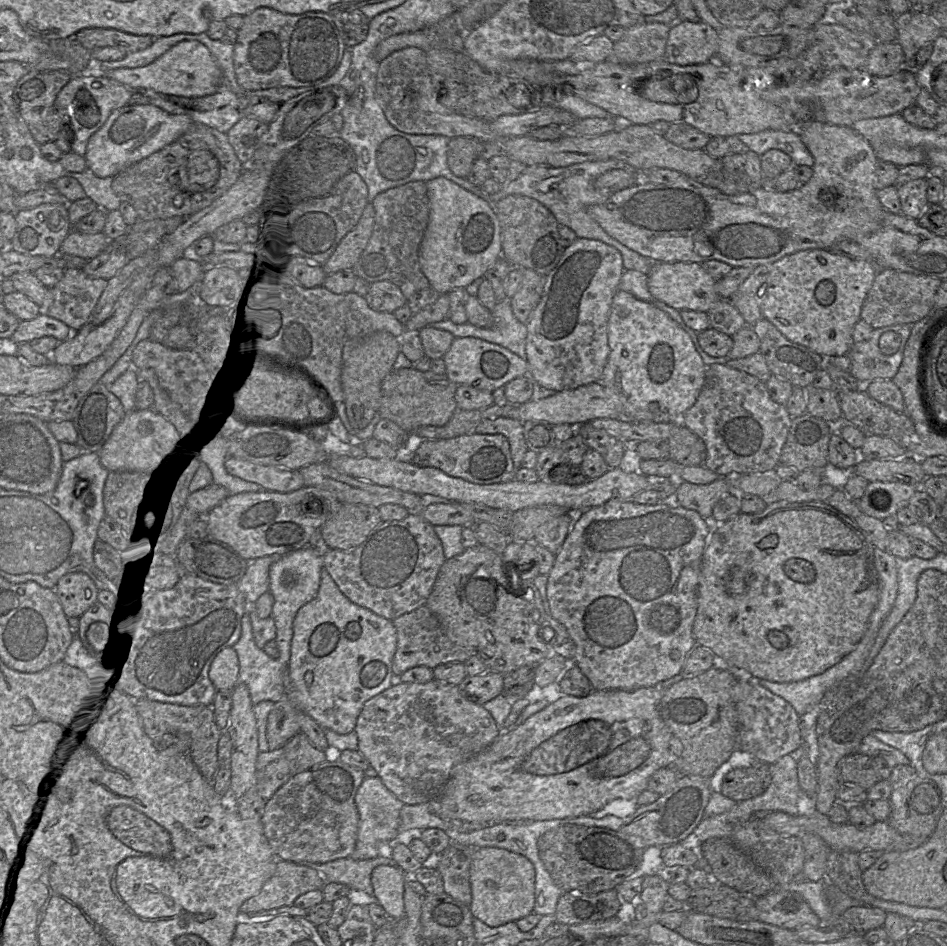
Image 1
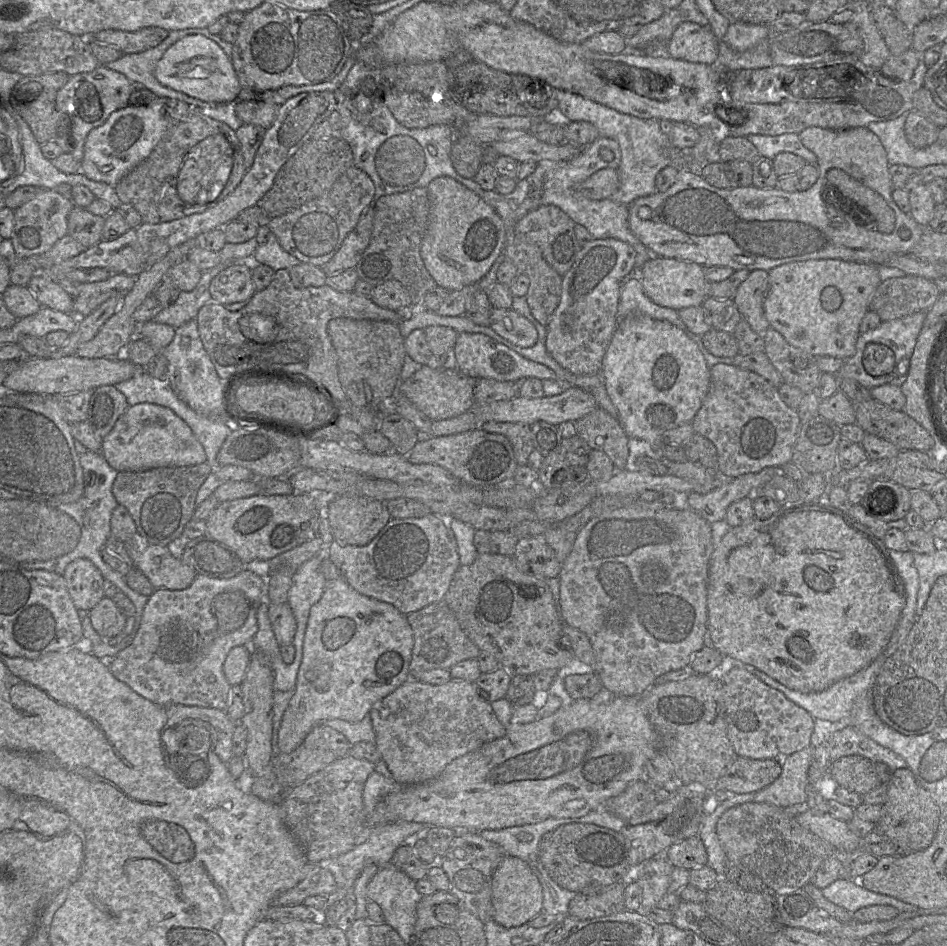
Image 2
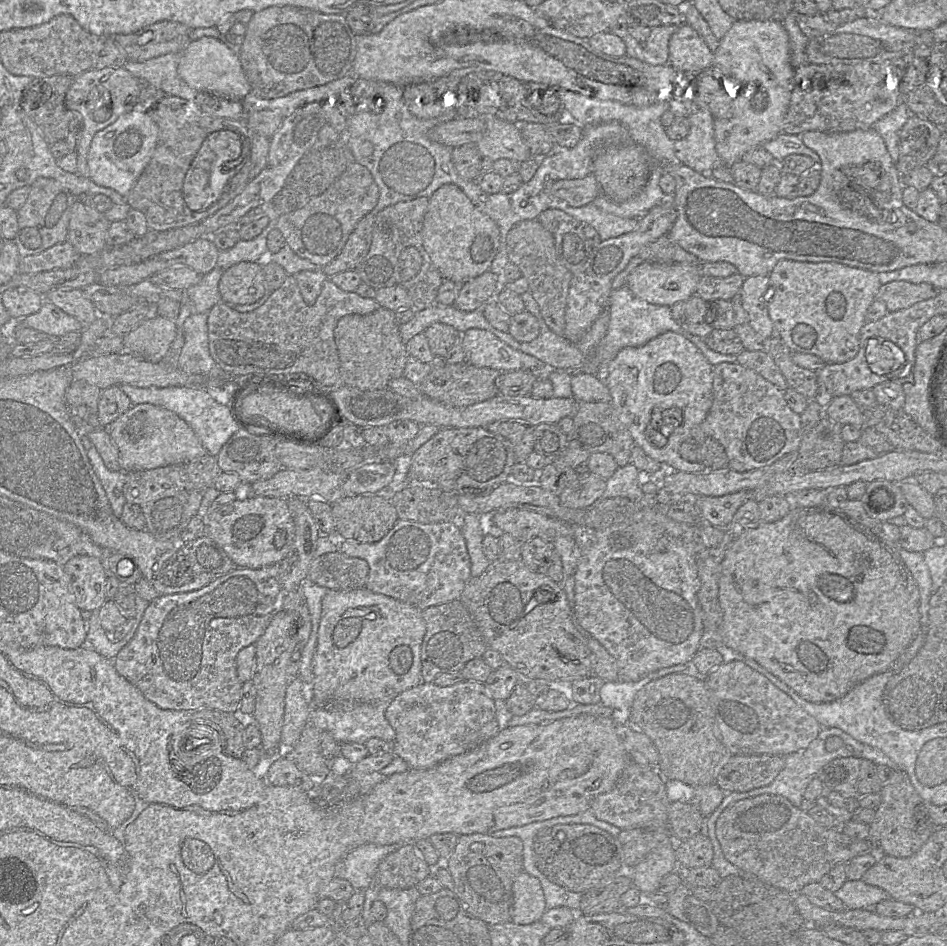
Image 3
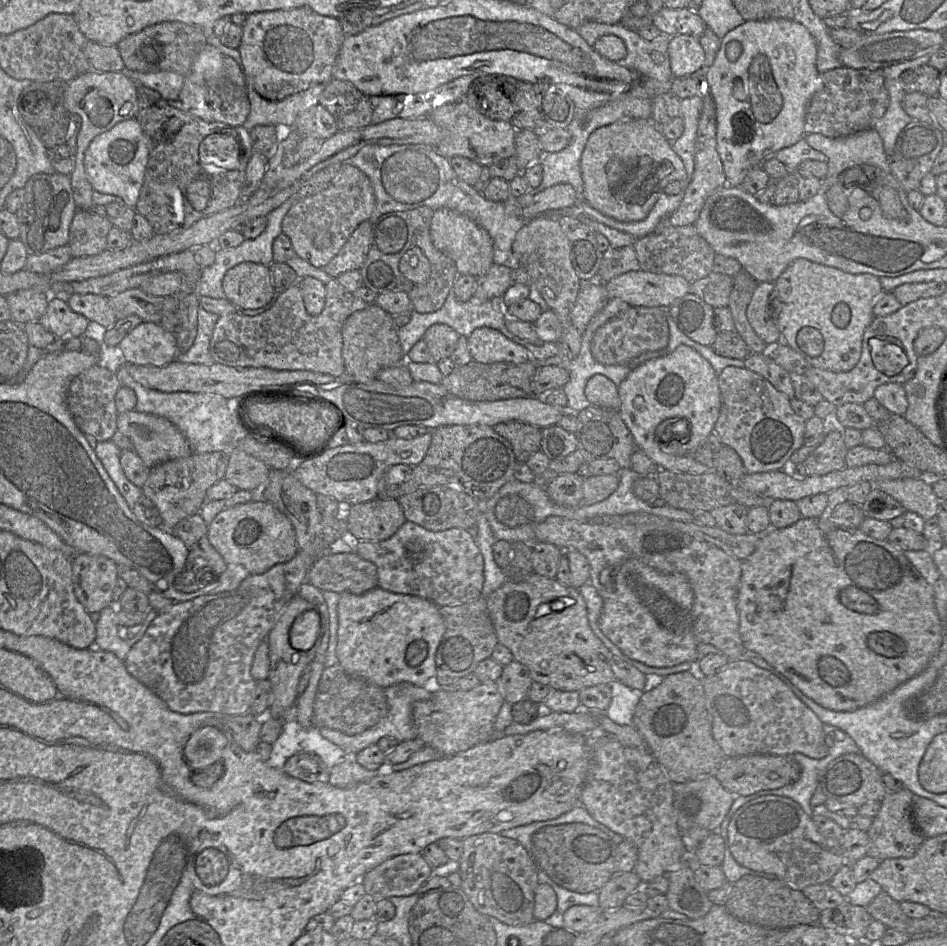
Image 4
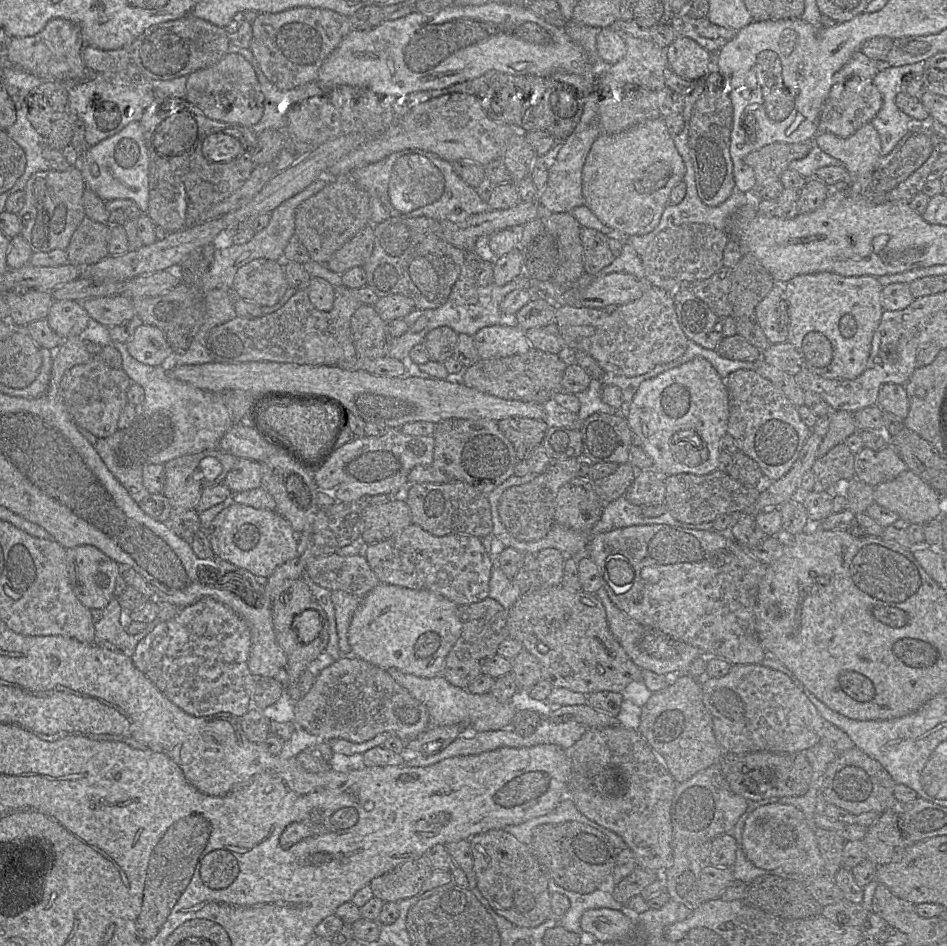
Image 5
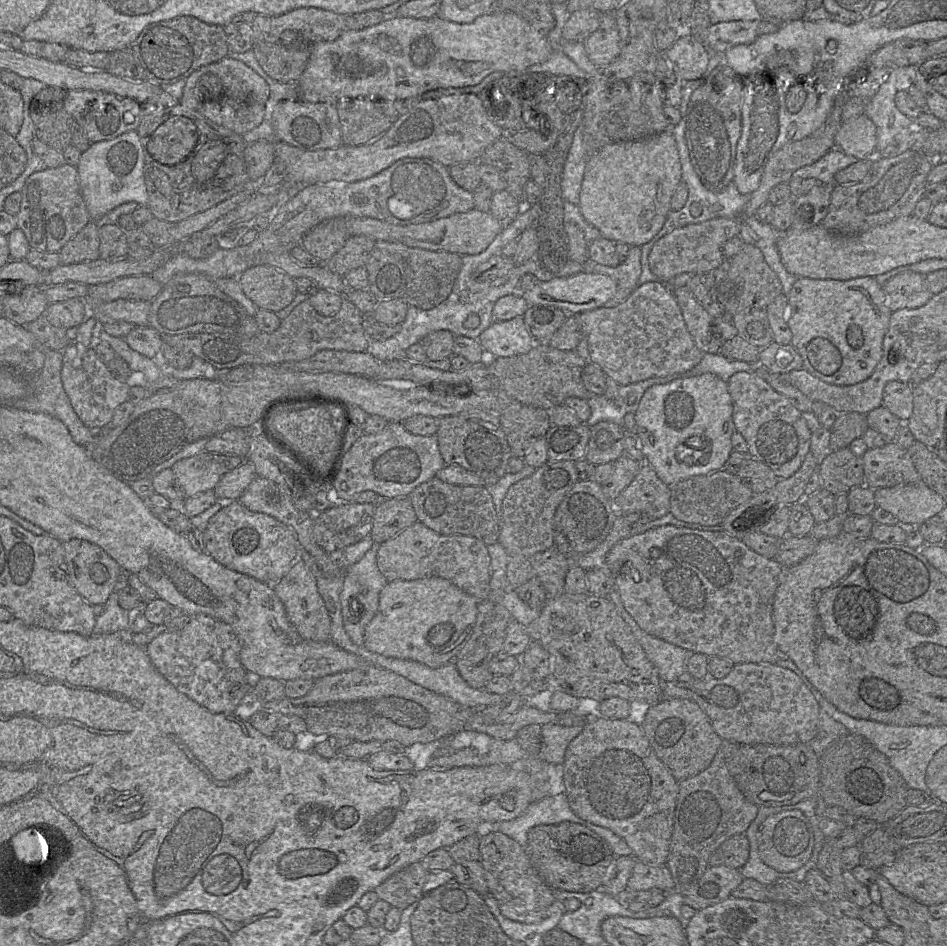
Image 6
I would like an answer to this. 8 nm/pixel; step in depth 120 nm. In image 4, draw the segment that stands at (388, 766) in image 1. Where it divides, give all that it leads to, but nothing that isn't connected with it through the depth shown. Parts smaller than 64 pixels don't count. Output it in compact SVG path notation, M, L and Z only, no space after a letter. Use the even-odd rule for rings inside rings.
M496 681L480 683L467 691L437 688L430 699L412 705L417 738L446 756L468 750L491 739L496 716L504 701Z

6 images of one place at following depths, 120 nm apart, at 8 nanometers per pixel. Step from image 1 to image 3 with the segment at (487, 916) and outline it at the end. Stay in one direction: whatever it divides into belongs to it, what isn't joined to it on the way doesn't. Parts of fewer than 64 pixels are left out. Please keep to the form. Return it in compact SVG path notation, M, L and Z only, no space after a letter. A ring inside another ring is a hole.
M522 871L513 883L511 922L532 924L540 921L545 911L545 896L540 881Z

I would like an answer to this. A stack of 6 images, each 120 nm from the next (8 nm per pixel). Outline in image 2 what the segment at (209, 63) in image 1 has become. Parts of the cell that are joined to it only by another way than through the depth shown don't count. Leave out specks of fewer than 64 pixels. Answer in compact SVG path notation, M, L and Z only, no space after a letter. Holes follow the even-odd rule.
M200 34L173 44L158 62L155 77L164 86L212 104L235 103L242 89L231 59L216 42Z

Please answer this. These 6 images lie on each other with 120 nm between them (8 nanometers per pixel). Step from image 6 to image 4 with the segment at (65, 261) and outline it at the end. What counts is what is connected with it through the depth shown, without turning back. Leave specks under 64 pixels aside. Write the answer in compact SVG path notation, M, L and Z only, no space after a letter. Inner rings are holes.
M77 209L69 230L68 246L73 257L92 256L107 249L111 221L93 210Z

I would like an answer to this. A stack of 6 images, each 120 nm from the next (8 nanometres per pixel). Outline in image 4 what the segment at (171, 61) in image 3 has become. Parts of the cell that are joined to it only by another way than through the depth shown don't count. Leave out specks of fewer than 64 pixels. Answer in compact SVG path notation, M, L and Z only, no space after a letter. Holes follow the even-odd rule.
M173 71L158 72L127 72L139 86L145 86L158 91L163 99L178 100L185 75Z

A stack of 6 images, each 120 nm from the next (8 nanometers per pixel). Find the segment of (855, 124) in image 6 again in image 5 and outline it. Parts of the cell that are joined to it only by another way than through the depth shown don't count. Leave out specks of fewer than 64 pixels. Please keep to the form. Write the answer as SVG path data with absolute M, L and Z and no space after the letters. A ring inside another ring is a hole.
M869 122L851 136L842 138L832 133L818 133L813 144L826 154L841 161L848 172L847 186L858 175L864 175L862 168L868 161L881 157L881 140L878 131Z

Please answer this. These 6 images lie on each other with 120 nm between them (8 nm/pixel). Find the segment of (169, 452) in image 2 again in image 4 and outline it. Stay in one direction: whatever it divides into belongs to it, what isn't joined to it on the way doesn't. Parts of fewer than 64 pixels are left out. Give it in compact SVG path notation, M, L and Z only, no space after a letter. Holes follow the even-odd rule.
M136 410L118 413L117 431L130 438L133 450L149 468L161 462L186 458L192 454L189 443L182 432L169 420L160 416Z

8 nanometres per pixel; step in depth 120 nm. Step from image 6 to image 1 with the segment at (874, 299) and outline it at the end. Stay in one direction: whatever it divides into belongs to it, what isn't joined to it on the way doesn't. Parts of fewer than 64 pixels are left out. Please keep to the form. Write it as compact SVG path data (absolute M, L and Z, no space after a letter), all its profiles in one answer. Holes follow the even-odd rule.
M828 249L786 255L769 265L760 295L762 316L788 340L826 359L848 355L853 329L878 270L872 261L851 259Z

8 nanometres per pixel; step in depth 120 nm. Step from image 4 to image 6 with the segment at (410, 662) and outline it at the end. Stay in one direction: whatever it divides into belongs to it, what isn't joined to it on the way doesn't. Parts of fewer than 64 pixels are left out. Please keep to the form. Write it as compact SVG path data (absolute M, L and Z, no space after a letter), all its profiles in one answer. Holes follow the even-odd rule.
M441 577L388 582L379 594L377 613L366 626L363 646L385 657L441 667L454 659L470 637L478 602Z

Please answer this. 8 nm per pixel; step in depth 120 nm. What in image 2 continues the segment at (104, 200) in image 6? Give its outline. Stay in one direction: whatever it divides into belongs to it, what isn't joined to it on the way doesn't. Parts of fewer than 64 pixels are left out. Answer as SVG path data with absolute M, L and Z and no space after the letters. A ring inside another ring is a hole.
M156 98L148 105L127 105L114 111L104 125L89 132L84 145L81 173L90 180L115 186L150 155L166 130L167 121L158 110Z

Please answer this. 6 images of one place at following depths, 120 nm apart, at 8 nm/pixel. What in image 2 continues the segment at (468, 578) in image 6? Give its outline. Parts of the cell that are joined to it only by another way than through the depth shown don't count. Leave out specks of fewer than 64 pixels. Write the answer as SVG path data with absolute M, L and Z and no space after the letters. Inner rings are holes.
M429 514L422 518L405 518L405 519L391 518L389 522L379 532L379 534L365 546L341 545L337 541L333 540L333 542L327 547L325 557L328 557L338 567L343 579L345 579L346 582L358 593L376 599L378 601L391 604L404 615L409 615L430 604L443 600L446 592L449 589L453 575L455 574L457 569L461 566L456 538L449 527L449 522L447 518L443 518L435 514Z

